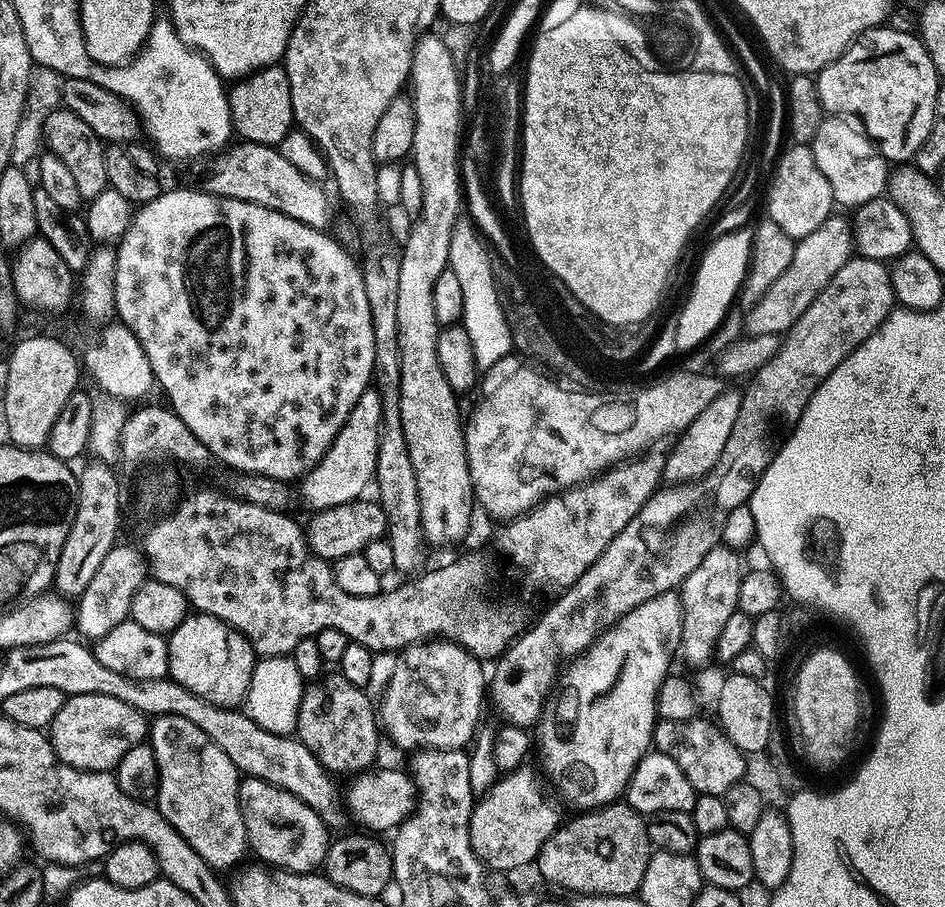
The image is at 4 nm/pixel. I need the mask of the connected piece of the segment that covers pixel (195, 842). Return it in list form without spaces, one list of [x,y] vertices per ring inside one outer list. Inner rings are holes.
[[[157,716],[150,724],[150,743],[160,771],[160,812],[190,842],[213,870],[230,868],[249,851],[240,802],[241,773],[211,738],[180,716]]]

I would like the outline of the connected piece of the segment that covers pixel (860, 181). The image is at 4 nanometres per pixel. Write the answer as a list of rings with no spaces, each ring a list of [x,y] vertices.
[[[826,118],[818,126],[818,134],[814,134],[810,147],[818,170],[822,170],[826,182],[830,182],[832,199],[837,205],[845,204],[852,210],[877,199],[885,191],[890,175],[889,161],[855,123],[844,118]]]

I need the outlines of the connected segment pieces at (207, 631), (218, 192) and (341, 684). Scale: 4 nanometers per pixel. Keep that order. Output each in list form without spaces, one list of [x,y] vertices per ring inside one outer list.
[[[190,614],[167,637],[168,642],[168,676],[186,690],[219,708],[231,708],[239,705],[247,697],[248,687],[252,681],[252,669],[255,668],[257,655],[252,650],[252,643],[240,635],[235,628],[224,624],[218,618],[203,614]]]
[[[233,143],[227,150],[221,151],[213,159],[217,160],[205,170],[203,191],[210,192],[213,196],[225,196],[231,200],[266,206],[311,228],[327,229],[327,194],[316,185],[319,183],[313,177],[306,175],[280,151],[279,147],[271,144]]]
[[[343,674],[335,675],[325,675],[319,682],[309,683],[305,687],[300,695],[295,735],[329,774],[359,774],[377,763],[382,728],[378,723],[377,709],[374,704],[372,708],[372,700],[367,696],[369,693],[351,684]]]

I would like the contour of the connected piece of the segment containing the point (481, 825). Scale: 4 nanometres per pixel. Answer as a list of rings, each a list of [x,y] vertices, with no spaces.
[[[517,770],[501,775],[500,782],[472,809],[469,842],[481,863],[507,873],[516,866],[533,863],[558,827],[556,812],[547,799],[536,795],[531,771]]]

